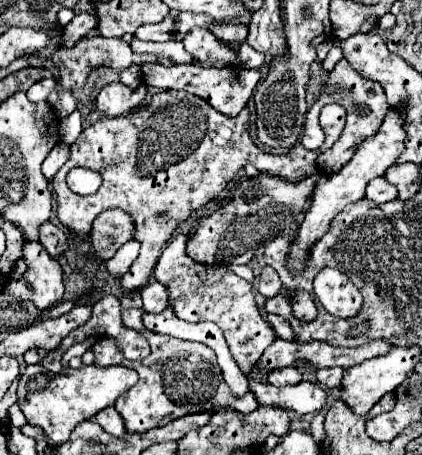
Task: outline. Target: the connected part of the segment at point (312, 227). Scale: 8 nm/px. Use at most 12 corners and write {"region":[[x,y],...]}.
{"region":[[391,107],[349,163],[321,175],[291,245],[303,269],[309,247],[345,205],[365,197],[403,153],[405,115]]}

